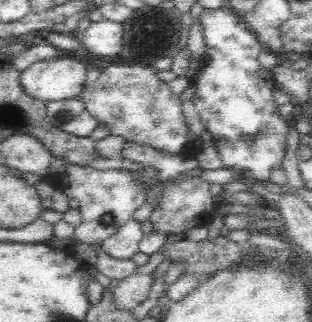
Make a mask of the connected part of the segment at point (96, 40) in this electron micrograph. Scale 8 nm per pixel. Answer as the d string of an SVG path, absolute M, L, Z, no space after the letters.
M101 18L92 22L79 37L82 52L95 56L119 54L123 42L123 23Z

